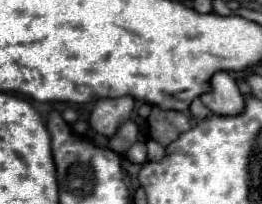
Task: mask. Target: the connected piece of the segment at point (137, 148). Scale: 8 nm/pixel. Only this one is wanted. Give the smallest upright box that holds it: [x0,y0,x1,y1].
[125,141,147,165]

